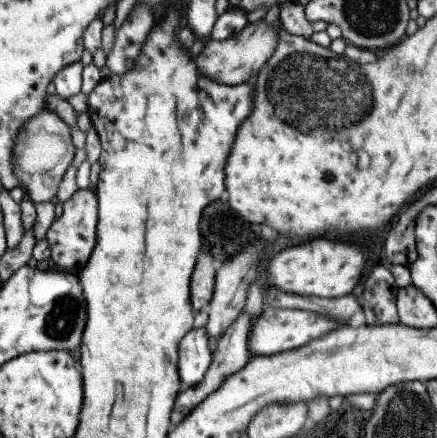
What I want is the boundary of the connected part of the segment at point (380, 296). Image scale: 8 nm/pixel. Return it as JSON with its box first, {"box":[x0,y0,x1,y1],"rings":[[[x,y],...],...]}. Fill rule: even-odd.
{"box":[361,266,398,325],"rings":[[[376,266],[362,284],[361,310],[365,324],[382,325],[398,323],[397,308],[395,307],[396,286],[392,273],[386,266]]]}

